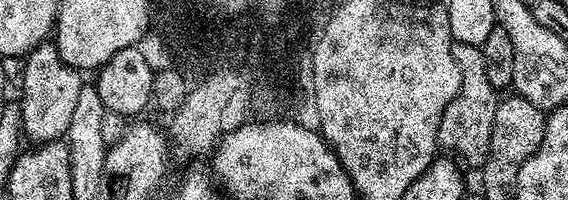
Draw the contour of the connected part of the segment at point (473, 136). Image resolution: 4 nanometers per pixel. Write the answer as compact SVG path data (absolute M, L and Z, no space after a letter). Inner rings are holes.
M455 42L454 59L462 73L460 92L455 98L451 98L440 120L438 144L443 151L457 156L463 163L466 161L468 165L478 168L489 156L489 140L492 136L493 121L496 120L500 94L492 88L488 80L488 71L484 69L484 56L479 47Z

